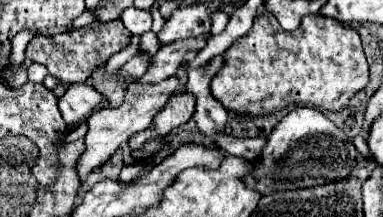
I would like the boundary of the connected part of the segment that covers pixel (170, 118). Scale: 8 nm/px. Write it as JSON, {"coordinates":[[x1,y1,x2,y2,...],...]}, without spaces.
{"coordinates":[[190,93,172,95,172,99,168,99,168,103,160,111,160,115,156,115,156,119,152,121,152,127,132,135,132,139,128,141,130,149,136,151,136,149,144,147,146,141,160,139,160,137,168,135,172,129,188,123,194,113,194,105,196,105,196,99]]}

